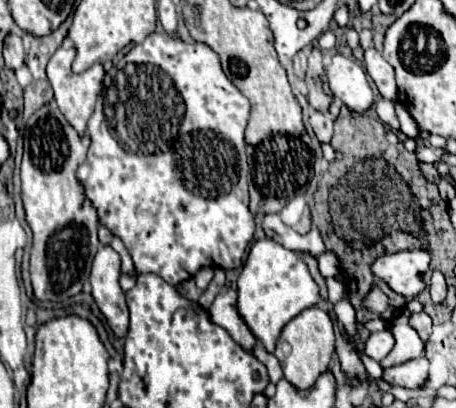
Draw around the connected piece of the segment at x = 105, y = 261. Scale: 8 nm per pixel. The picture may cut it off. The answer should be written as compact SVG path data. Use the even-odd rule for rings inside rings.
M101 246L91 268L91 292L115 336L125 336L129 326L129 308L125 304L125 292L119 286L119 278L121 256L111 246Z

